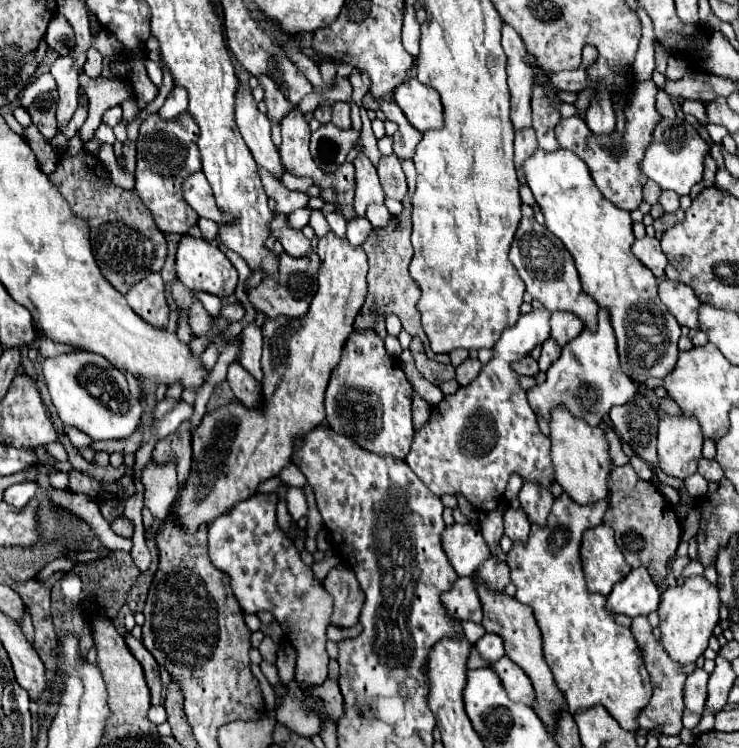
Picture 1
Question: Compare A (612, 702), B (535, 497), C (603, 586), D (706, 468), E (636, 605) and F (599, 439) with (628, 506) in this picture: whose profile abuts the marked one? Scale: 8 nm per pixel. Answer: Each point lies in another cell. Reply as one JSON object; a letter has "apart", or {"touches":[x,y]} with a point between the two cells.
{"A":{"touches":[606,510]},"B":"apart","C":{"touches":[615,542]},"D":"apart","E":{"touches":[648,573]},"F":{"touches":[609,481]}}

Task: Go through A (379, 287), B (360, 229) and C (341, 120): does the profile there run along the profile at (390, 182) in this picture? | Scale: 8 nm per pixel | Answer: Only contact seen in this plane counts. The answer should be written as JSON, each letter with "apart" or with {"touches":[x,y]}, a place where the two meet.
{"A":{"touches":[405,178]},"B":"apart","C":"apart"}

